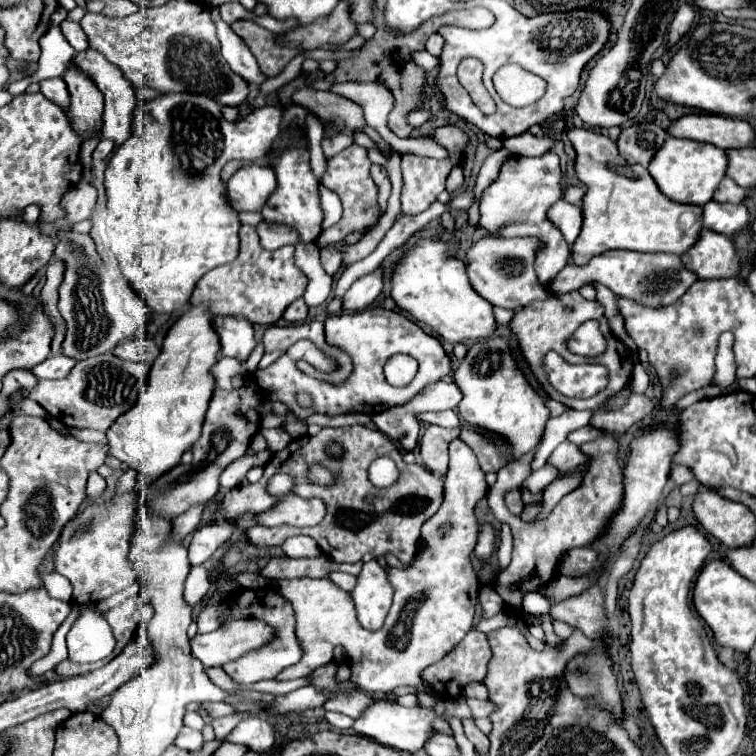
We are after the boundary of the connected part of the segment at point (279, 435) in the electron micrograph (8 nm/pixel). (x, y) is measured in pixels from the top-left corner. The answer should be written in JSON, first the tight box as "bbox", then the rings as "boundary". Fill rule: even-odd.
{"bbox":[259,427,291,453],"boundary":[[[275,427],[275,429],[259,429],[259,435],[263,435],[265,437],[265,441],[267,441],[267,447],[269,447],[269,451],[271,453],[277,453],[277,451],[281,451],[281,449],[285,449],[287,445],[289,445],[289,441],[291,441],[291,437],[285,433],[285,429],[281,429],[281,427]]]}

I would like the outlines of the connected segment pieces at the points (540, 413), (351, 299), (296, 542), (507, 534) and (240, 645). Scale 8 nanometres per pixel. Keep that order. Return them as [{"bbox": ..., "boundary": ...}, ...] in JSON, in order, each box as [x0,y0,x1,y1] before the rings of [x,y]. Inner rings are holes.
[{"bbox":[453,337,549,459],"boundary":[[[507,337],[475,343],[455,369],[453,379],[463,393],[457,405],[461,419],[475,429],[499,435],[509,445],[513,459],[531,453],[541,443],[549,409],[545,407],[545,399],[527,385],[525,375],[515,367]]]},{"bbox":[343,267,383,311],"boundary":[[[377,267],[375,271],[359,277],[351,289],[343,295],[343,309],[347,311],[361,311],[371,305],[383,291],[383,269]]]},{"bbox":[281,537,321,559],"boundary":[[[293,537],[293,539],[287,539],[285,545],[281,545],[281,549],[289,557],[297,557],[297,559],[303,559],[303,557],[319,557],[321,555],[319,545],[311,537]]]},{"bbox":[497,525,511,571],"boundary":[[[507,525],[501,527],[501,543],[499,543],[499,549],[497,549],[497,557],[499,557],[499,567],[503,571],[511,561],[511,529]]]},{"bbox":[191,619,273,667],"boundary":[[[239,619],[221,625],[217,631],[195,635],[191,639],[191,653],[205,667],[221,667],[233,659],[241,659],[249,651],[259,651],[273,641],[273,627],[259,619]]]}]

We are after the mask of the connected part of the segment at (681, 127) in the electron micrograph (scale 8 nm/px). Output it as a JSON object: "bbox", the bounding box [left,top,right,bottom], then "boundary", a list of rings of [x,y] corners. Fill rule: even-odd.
{"bbox":[667,115,755,149],"boundary":[[[685,115],[667,127],[667,135],[693,139],[699,143],[715,143],[721,149],[741,149],[755,141],[755,133],[747,121],[721,115]]]}

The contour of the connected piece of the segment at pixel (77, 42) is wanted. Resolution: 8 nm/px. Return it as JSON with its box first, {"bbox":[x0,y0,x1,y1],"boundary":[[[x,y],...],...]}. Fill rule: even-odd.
{"bbox":[61,21,89,51],"boundary":[[[63,21],[63,23],[61,23],[61,31],[63,31],[63,35],[67,37],[67,41],[75,47],[75,51],[81,51],[81,49],[87,49],[87,47],[89,47],[87,35],[81,31],[79,23]]]}

